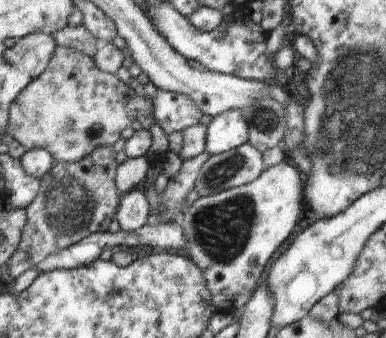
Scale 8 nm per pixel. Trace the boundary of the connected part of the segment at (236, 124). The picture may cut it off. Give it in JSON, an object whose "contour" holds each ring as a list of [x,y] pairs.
{"contour":[[[232,109],[216,115],[207,124],[206,151],[217,155],[223,151],[237,149],[248,143],[249,130],[240,109]]]}

